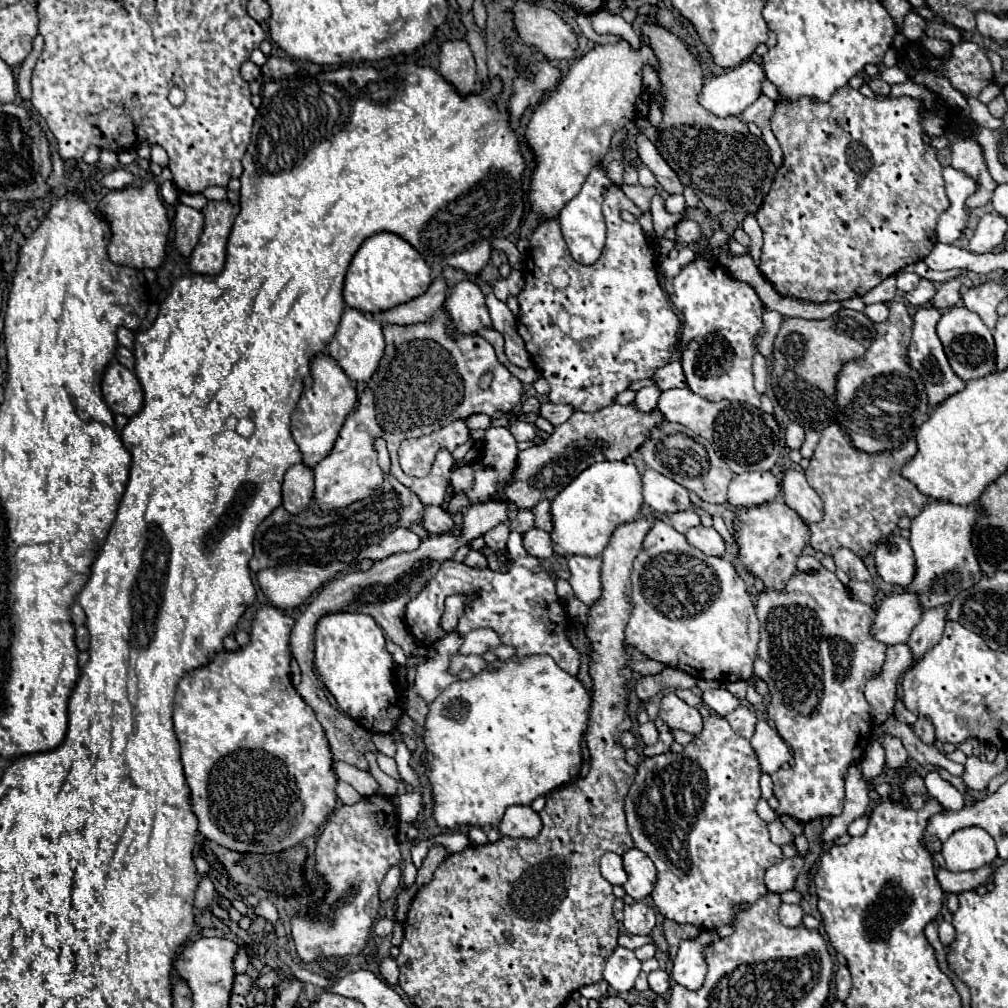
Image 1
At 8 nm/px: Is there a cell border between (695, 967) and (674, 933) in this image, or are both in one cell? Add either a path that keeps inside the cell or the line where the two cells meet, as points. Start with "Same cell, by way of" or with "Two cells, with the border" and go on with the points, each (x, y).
Two cells, with the border (671, 963), (678, 953), (680, 944), (684, 940), (695, 940), (701, 931)

